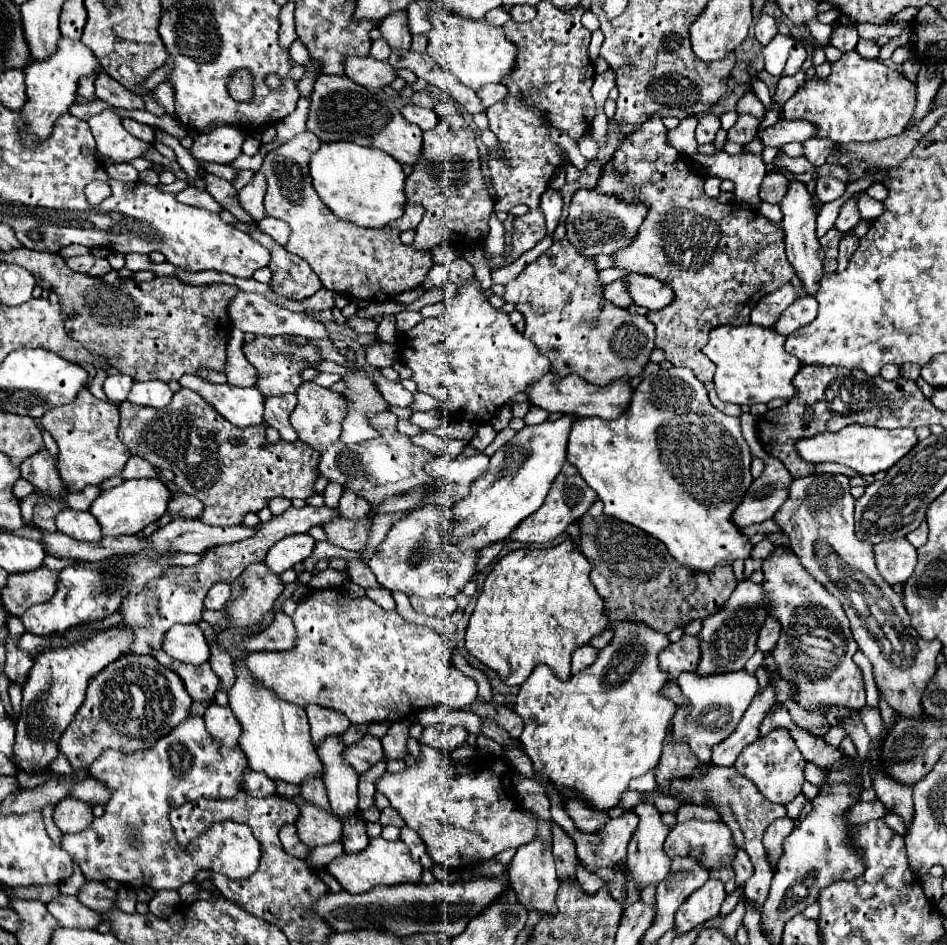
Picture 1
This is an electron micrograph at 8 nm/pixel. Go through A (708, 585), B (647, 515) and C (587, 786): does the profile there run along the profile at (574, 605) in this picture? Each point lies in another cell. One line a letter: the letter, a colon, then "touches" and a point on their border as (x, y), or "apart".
A: touches (593, 584)
B: apart
C: touches (550, 668)

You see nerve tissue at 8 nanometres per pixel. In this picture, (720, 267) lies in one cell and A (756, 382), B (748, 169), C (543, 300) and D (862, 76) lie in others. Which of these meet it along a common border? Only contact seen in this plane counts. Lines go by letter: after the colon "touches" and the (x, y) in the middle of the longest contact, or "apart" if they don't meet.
A: touches (707, 340)
B: touches (697, 167)
C: touches (654, 330)
D: apart

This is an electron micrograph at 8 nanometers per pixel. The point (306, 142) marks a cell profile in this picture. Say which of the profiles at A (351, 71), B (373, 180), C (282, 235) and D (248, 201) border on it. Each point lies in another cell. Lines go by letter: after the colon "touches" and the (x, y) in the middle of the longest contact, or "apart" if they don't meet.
A: apart
B: touches (326, 205)
C: touches (284, 222)
D: touches (265, 191)

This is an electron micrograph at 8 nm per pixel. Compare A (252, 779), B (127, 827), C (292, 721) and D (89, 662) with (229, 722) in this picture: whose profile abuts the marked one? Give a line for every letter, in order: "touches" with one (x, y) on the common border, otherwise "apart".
A: apart
B: touches (216, 739)
C: touches (238, 722)
D: apart

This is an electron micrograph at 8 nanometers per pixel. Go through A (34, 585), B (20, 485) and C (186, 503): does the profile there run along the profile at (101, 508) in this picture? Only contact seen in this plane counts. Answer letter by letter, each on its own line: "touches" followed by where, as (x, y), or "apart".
A: apart
B: apart
C: touches (167, 505)

